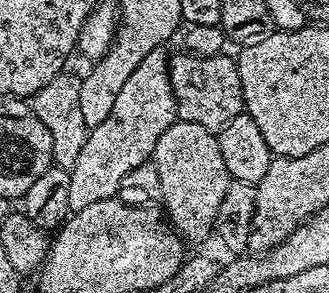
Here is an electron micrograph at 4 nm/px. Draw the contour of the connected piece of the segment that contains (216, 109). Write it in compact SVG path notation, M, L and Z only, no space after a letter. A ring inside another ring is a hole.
M189 53L171 56L168 72L170 85L174 89L176 117L179 121L190 121L219 133L234 117L245 114L242 97L242 77L238 77L238 65L228 53L196 58Z

